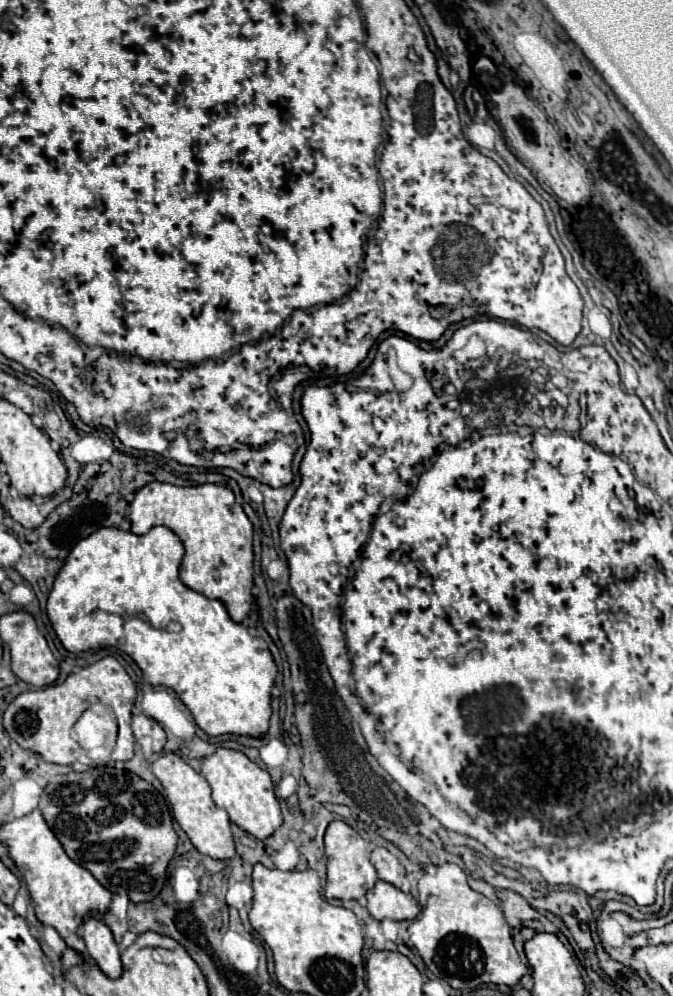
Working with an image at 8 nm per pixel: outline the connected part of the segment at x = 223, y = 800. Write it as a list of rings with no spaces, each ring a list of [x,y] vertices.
[[[218,748],[212,756],[204,758],[202,776],[212,788],[212,800],[216,802],[216,806],[224,808],[230,816],[230,822],[234,822],[238,828],[252,834],[254,838],[266,840],[282,824],[280,802],[274,796],[274,784],[270,780],[270,774],[242,752]]]

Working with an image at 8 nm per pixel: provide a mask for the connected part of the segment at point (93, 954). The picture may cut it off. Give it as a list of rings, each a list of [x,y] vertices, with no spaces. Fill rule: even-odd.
[[[88,918],[82,930],[84,930],[84,944],[90,958],[100,966],[100,970],[108,978],[120,978],[122,976],[120,952],[108,924],[96,918]]]

